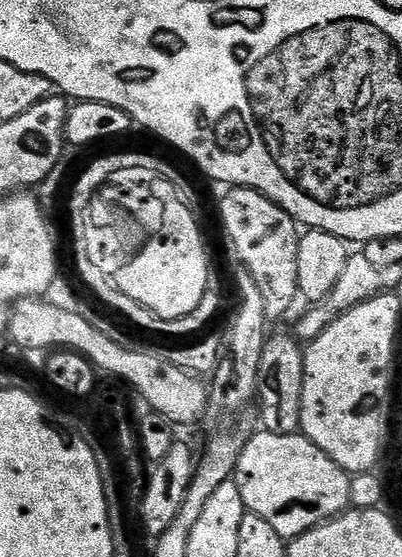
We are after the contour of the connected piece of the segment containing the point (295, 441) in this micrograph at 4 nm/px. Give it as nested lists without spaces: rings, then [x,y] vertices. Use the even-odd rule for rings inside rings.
[[[265,429],[254,434],[240,453],[232,480],[240,489],[247,512],[264,517],[287,541],[343,514],[351,506],[350,481],[345,469],[305,435],[281,435]]]

